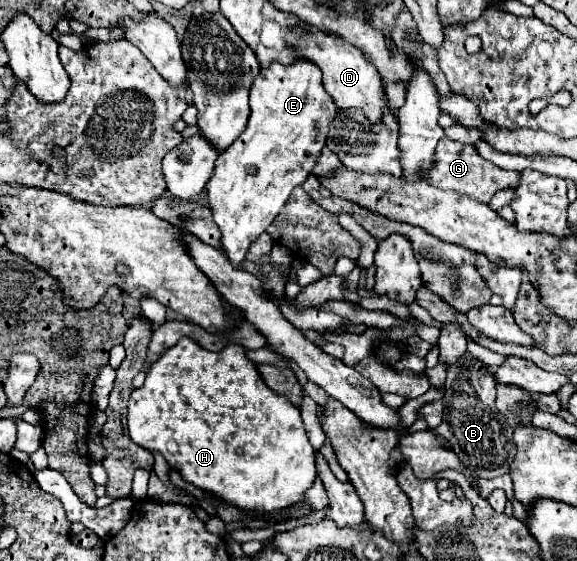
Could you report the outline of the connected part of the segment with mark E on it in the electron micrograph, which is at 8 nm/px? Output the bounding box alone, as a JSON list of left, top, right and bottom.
[205,57,337,267]

